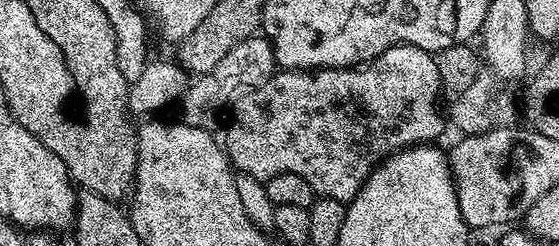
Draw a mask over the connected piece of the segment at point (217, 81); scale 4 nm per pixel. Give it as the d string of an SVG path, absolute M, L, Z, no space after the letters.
M256 35L237 43L237 47L233 47L233 51L229 51L229 55L225 55L225 59L221 59L221 63L217 63L211 73L196 76L188 84L187 91L181 98L182 120L193 127L211 129L211 121L219 117L218 109L226 110L236 98L248 89L255 89L263 84L267 78L275 76L276 72L275 46L266 36Z

